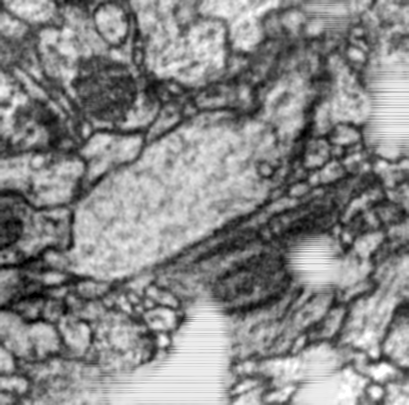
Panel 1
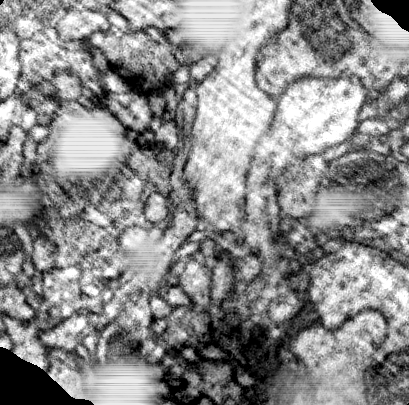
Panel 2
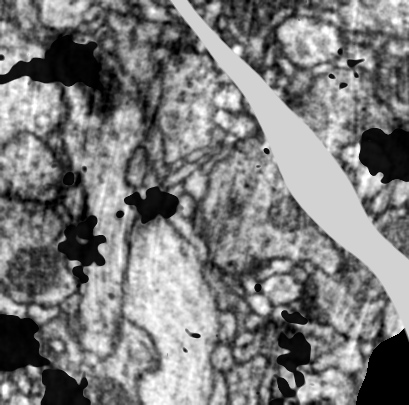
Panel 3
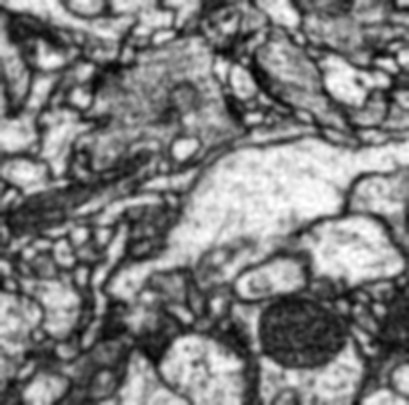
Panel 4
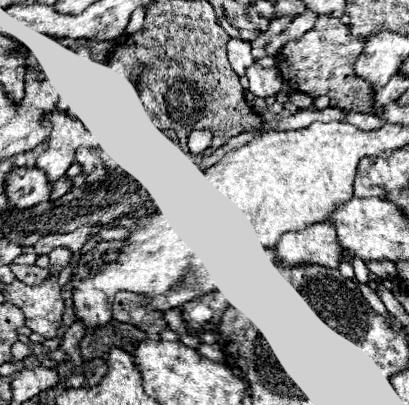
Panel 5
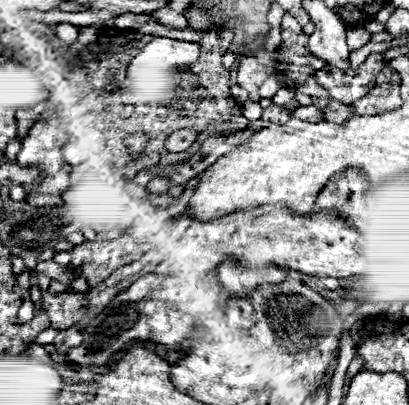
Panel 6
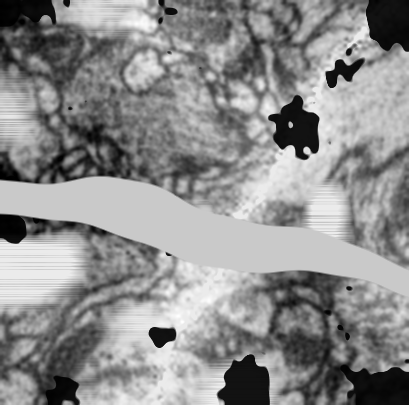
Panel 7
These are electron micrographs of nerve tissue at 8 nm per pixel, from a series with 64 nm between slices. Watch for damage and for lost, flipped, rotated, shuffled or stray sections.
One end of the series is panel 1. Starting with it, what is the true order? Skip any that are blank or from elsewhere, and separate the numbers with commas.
1, 5, 4, 2, 6, 3, 7

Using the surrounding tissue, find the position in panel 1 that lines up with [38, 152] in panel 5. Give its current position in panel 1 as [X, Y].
[389, 243]

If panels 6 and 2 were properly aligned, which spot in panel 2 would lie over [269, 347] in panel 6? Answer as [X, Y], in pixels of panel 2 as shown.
[365, 224]

